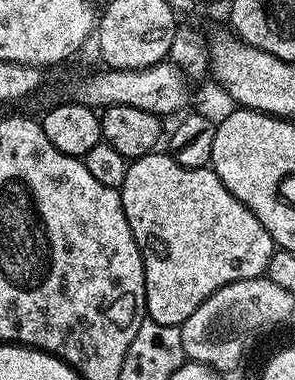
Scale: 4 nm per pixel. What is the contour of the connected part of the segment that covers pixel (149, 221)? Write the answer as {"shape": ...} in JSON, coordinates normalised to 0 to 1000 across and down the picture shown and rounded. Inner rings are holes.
{"shape":[[[515,400],[495,405],[488,416],[461,416],[434,434],[424,453],[424,484],[417,487],[417,497],[403,503],[403,513],[424,547],[424,579],[437,579],[437,600],[451,611],[451,632],[464,632],[464,653],[485,676],[485,703],[492,705],[492,789],[498,792],[495,834],[532,853],[573,853],[576,858],[610,861],[627,842],[641,842],[641,832],[654,832],[654,821],[668,821],[668,811],[681,811],[681,800],[695,789],[708,789],[708,779],[722,779],[722,768],[736,768],[736,758],[749,758],[763,747],[800,742],[803,737],[895,729],[905,718],[912,684],[939,650],[912,621],[912,611],[898,611],[885,579],[871,579],[871,568],[851,550],[831,537],[817,537],[817,526],[803,526],[803,516],[790,516],[790,505],[776,505],[776,495],[763,495],[763,484],[729,458],[725,447],[702,437],[627,442],[614,432],[600,432],[600,421],[576,403],[539,403]]]}

